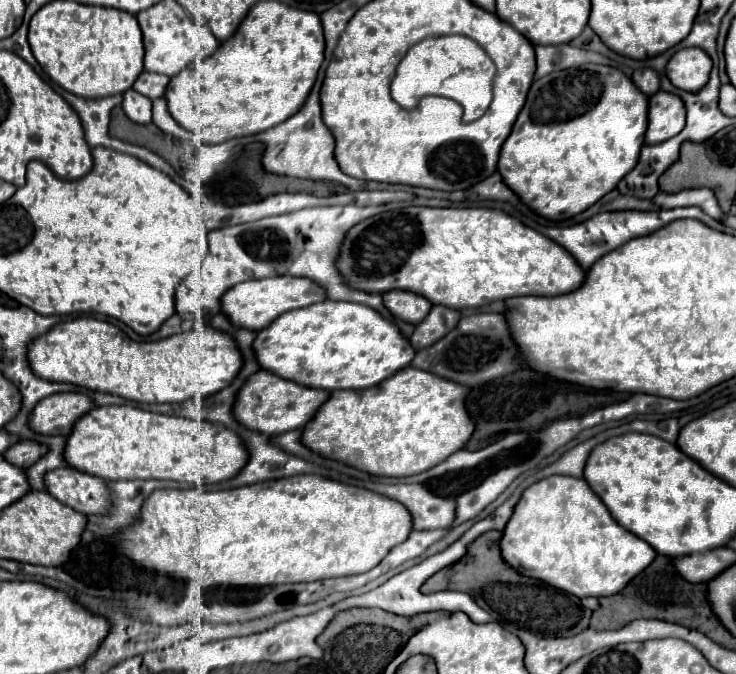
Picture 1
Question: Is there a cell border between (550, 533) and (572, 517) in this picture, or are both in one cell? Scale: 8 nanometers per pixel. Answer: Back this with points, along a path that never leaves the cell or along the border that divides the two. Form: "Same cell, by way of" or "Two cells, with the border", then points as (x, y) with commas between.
Same cell, by way of (563, 535)

